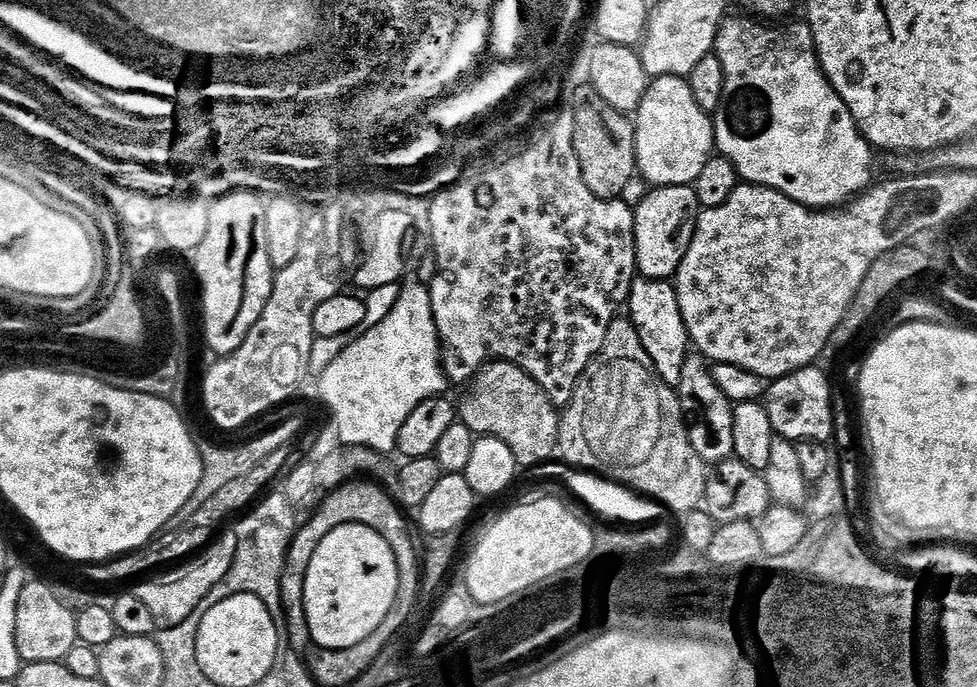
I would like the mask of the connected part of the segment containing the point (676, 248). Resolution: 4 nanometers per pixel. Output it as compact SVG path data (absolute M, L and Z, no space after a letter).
M692 186L653 187L652 193L634 211L634 242L636 243L636 270L646 280L667 280L675 277L682 258L694 238L696 220L702 207Z

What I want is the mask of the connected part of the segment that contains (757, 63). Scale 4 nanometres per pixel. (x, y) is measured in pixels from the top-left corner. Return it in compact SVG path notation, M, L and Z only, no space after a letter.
M729 15L721 22L714 49L726 74L722 102L714 113L719 155L728 159L747 183L773 188L809 210L836 210L867 192L874 184L874 149L849 112L840 110L844 103L820 68L812 27L800 22L789 28L771 28L771 23L739 15Z

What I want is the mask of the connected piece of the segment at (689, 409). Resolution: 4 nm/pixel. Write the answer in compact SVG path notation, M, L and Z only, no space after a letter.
M689 354L682 366L682 378L676 385L676 389L683 408L685 423L688 425L688 437L695 452L706 464L717 464L731 459L734 454L734 405L718 390L709 361L699 354Z

